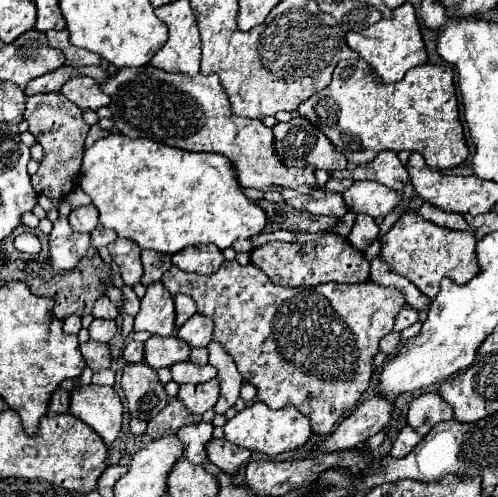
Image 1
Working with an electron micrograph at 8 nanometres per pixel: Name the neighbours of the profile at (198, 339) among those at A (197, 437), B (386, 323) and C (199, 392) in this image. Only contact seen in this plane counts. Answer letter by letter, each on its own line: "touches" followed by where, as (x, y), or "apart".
A: apart
B: touches (211, 319)
C: apart

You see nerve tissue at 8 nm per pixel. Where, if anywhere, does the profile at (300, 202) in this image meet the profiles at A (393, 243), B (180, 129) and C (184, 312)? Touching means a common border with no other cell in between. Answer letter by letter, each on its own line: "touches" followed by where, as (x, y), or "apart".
A: apart
B: touches (298, 191)
C: apart

